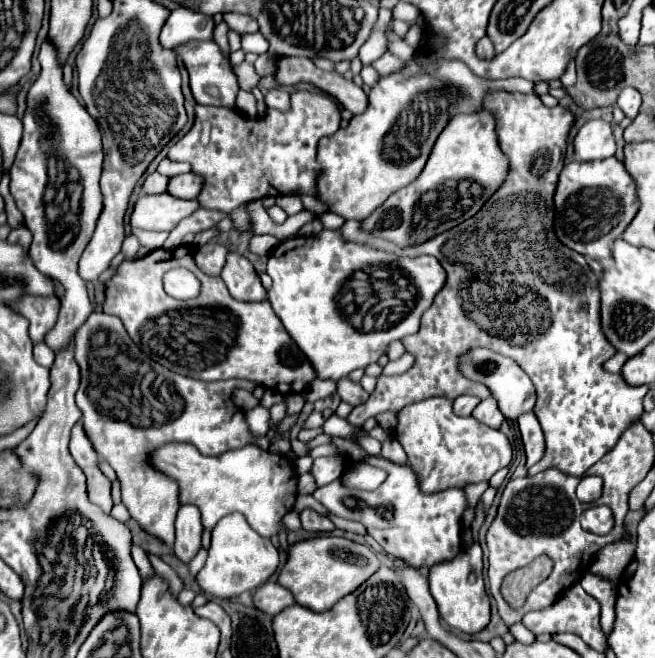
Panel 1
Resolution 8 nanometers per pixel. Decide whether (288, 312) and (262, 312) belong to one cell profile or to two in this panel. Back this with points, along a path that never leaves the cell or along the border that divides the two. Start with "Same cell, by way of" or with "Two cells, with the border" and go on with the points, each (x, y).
Two cells, with the border (267, 300), (270, 300), (276, 315), (282, 321), (282, 325), (284, 325), (290, 337), (295, 341), (295, 344), (312, 362), (317, 377)

